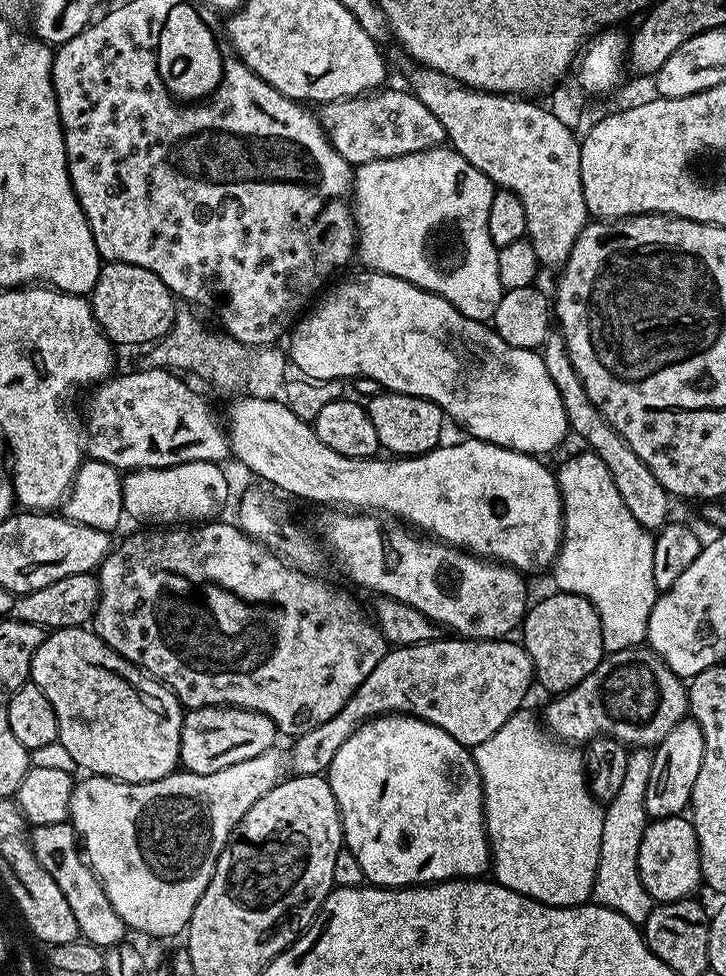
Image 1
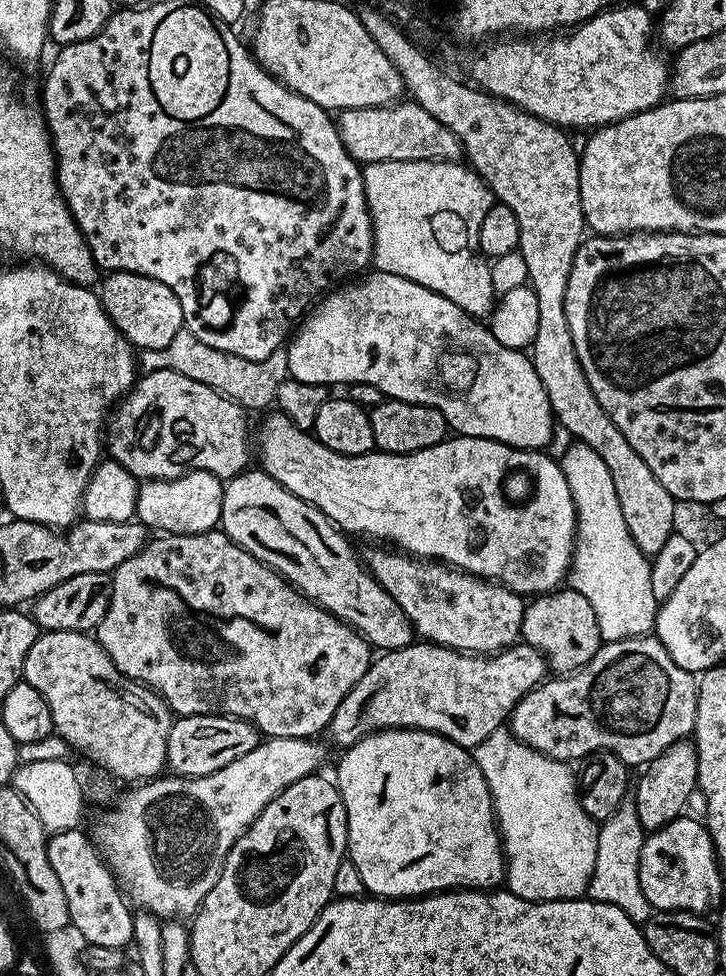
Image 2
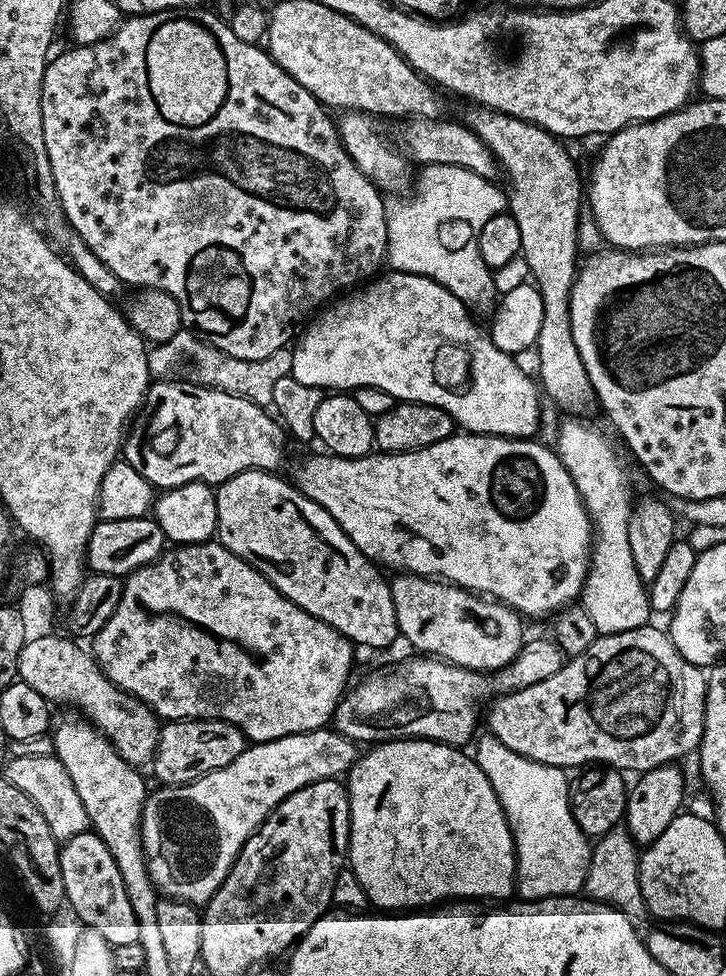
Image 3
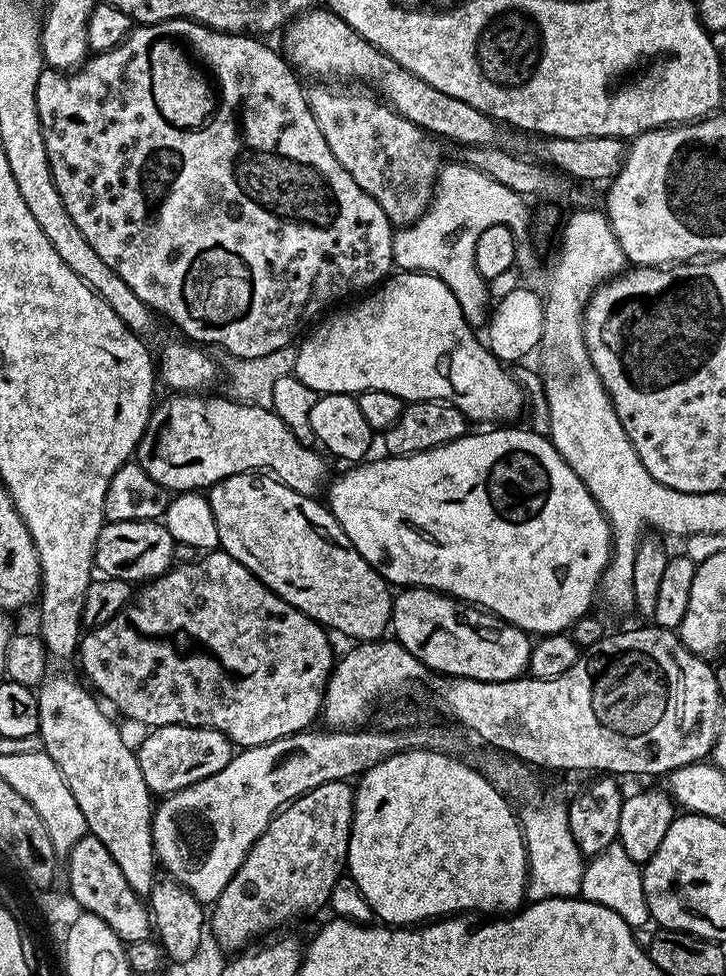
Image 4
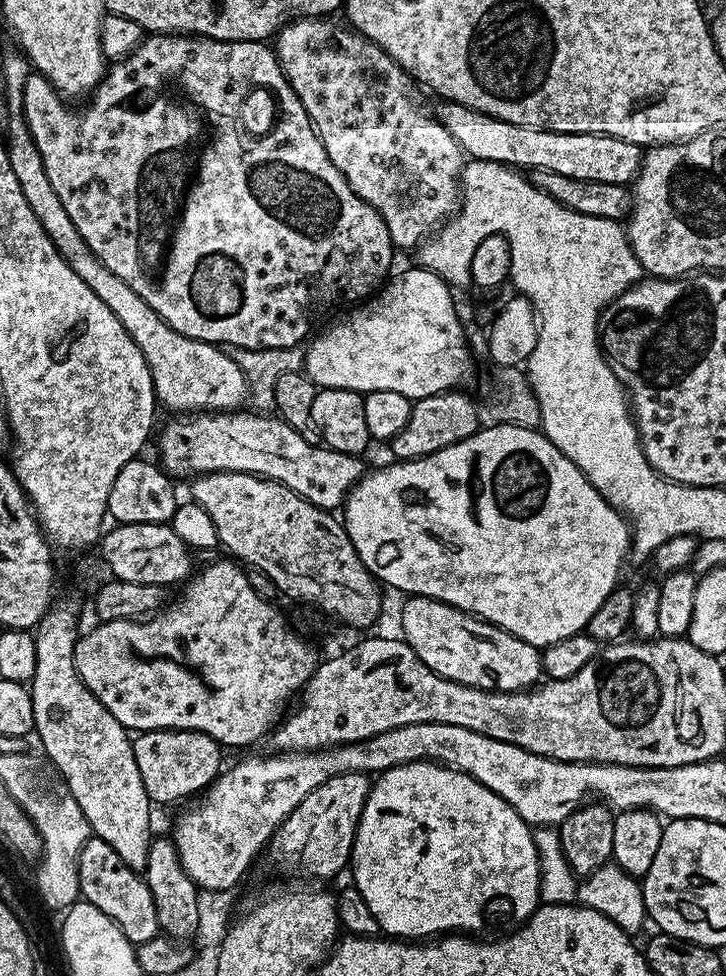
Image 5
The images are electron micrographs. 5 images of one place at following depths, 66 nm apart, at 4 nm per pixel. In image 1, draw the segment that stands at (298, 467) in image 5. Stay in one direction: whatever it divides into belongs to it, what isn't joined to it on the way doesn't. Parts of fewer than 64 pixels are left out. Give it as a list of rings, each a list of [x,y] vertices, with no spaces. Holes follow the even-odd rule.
[[[144,366],[141,372],[124,372],[113,375],[111,378],[95,385],[91,389],[92,397],[88,400],[88,416],[86,412],[86,452],[91,459],[101,460],[110,466],[121,470],[135,470],[138,468],[169,468],[170,466],[178,466],[186,462],[202,462],[210,460],[213,462],[224,462],[224,459],[229,459],[230,449],[228,447],[228,433],[225,425],[216,421],[216,416],[212,413],[212,408],[187,384],[187,379],[181,378],[175,371],[167,368],[154,368]]]

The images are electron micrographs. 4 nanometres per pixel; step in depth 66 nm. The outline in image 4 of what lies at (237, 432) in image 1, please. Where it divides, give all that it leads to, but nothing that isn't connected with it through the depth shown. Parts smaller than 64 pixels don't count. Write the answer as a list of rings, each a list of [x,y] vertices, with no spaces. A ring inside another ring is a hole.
[[[496,426],[493,432],[476,432],[458,438],[449,444],[443,444],[437,448],[430,450],[422,450],[415,452],[409,456],[389,456],[385,455],[384,460],[372,460],[357,463],[349,472],[344,472],[340,477],[333,479],[326,488],[326,507],[334,514],[334,518],[342,526],[342,530],[346,530],[346,538],[350,538],[350,542],[354,546],[354,550],[358,550],[358,554],[362,558],[366,558],[366,562],[370,562],[370,566],[374,570],[378,570],[378,574],[383,580],[387,580],[392,586],[407,586],[409,588],[432,588],[436,592],[445,592],[451,596],[453,600],[462,600],[465,604],[475,604],[476,607],[484,609],[485,612],[492,612],[498,618],[502,618],[506,622],[510,622],[514,626],[518,626],[523,632],[535,634],[537,637],[552,636],[555,632],[567,633],[574,625],[578,623],[584,616],[589,615],[592,599],[597,599],[598,589],[601,587],[601,580],[604,571],[608,566],[608,561],[612,559],[612,528],[608,524],[608,519],[604,517],[604,511],[598,506],[598,502],[594,502],[594,498],[590,494],[590,490],[586,490],[586,486],[582,482],[582,478],[578,478],[578,474],[574,470],[570,470],[570,466],[562,458],[562,454],[558,454],[558,450],[552,444],[551,439],[547,436],[539,436],[528,426],[523,428],[512,428],[516,426]]]

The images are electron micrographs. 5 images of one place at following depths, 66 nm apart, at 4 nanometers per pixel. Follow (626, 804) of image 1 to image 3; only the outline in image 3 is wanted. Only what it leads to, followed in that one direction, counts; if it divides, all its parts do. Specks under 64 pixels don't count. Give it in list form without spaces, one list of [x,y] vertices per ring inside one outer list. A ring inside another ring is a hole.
[[[612,828],[595,841],[584,892],[589,900],[607,904],[609,908],[617,908],[627,920],[640,922],[640,919],[648,916],[648,907],[640,893],[640,852],[627,828]]]

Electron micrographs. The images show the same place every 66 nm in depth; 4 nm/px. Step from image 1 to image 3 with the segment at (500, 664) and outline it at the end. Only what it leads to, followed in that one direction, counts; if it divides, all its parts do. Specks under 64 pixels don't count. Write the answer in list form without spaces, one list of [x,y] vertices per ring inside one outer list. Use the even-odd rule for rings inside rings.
[[[552,638],[529,639],[514,662],[491,674],[471,672],[457,664],[437,660],[435,656],[416,654],[413,657],[389,668],[380,668],[370,673],[356,689],[345,691],[334,713],[335,731],[360,746],[409,738],[464,746],[477,735],[476,723],[479,720],[481,723],[482,709],[493,697],[534,686],[534,682],[546,682],[550,674],[558,674],[566,663],[565,652]]]

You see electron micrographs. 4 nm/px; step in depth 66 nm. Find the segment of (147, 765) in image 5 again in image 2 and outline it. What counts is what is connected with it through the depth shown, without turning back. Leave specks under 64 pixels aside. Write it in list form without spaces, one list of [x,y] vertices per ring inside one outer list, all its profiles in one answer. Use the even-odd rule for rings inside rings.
[[[181,716],[173,719],[170,738],[166,742],[166,765],[169,773],[182,776],[209,776],[222,766],[230,766],[234,758],[250,754],[260,744],[261,733],[250,722],[236,716]]]

